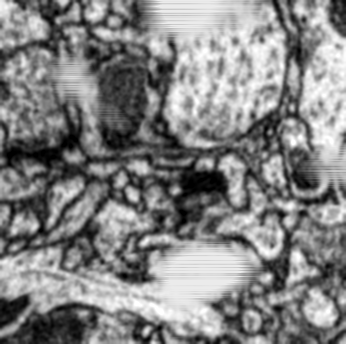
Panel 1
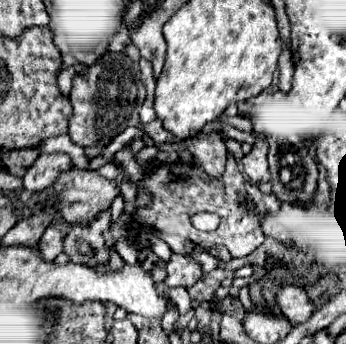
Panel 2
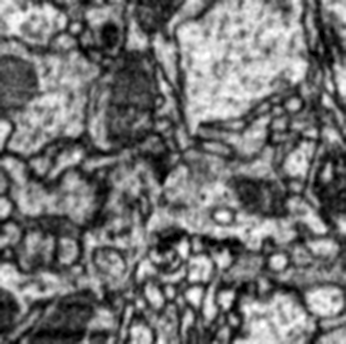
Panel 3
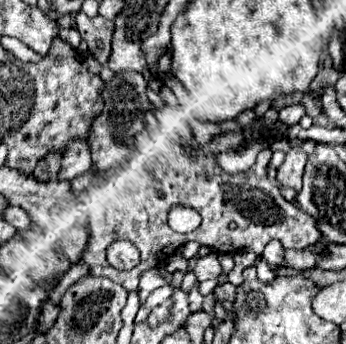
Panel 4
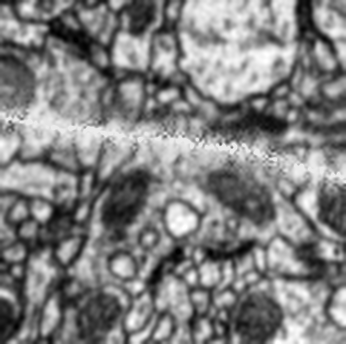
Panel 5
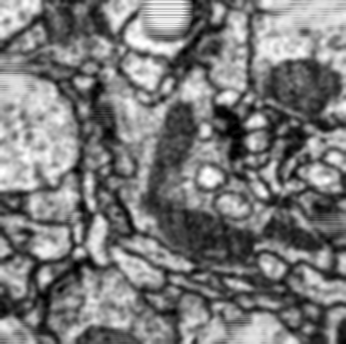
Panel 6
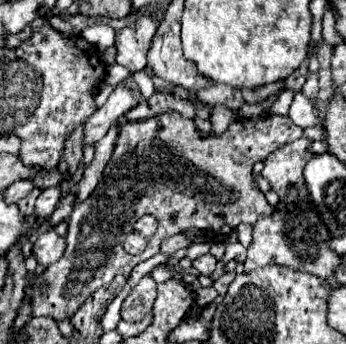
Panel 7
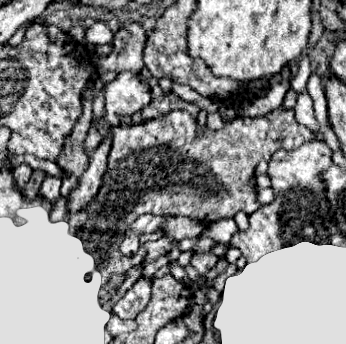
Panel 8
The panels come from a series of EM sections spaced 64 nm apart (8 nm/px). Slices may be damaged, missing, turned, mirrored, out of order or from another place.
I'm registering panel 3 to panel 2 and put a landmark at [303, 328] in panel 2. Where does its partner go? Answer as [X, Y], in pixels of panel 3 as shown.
[323, 323]

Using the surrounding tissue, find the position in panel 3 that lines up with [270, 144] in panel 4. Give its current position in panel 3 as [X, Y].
[278, 134]

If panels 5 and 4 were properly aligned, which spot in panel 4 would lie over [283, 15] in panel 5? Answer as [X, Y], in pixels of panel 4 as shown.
[302, 25]

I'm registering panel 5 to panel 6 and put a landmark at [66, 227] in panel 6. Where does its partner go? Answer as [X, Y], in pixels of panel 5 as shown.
[137, 66]

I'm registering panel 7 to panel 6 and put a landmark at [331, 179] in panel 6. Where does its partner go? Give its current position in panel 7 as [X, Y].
[131, 313]

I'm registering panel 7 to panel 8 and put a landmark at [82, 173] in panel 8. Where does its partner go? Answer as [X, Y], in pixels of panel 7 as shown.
[84, 174]

